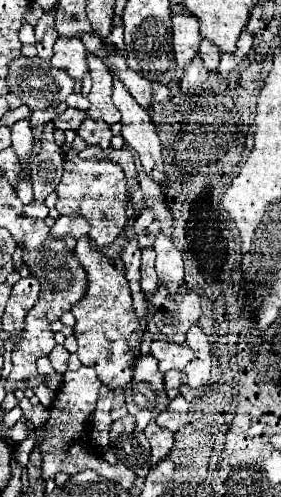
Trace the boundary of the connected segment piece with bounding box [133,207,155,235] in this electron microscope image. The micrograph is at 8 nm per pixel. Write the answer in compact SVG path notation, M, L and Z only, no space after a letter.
M145 207L133 224L133 231L136 235L141 234L153 221L155 215L149 207Z

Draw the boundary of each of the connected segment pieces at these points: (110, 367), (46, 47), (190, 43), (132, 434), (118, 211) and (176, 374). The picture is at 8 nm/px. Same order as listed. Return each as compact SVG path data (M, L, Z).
M78 241L74 255L88 277L88 289L84 297L72 305L72 313L76 317L74 337L78 341L78 357L84 365L96 369L98 379L104 385L126 387L126 383L134 375L134 351L130 349L128 339L134 331L138 331L138 315L132 307L132 293L128 281L122 271L110 259L106 259L106 255L94 251L88 243Z
M54 9L50 13L44 13L44 17L34 27L34 31L36 31L38 57L42 57L44 61L50 61L50 57L52 57L52 45L58 39L58 33L54 29Z
M176 13L172 15L172 29L174 29L174 57L178 67L186 67L194 55L198 53L198 45L202 41L198 33L198 17Z
M132 415L112 423L110 447L114 449L118 461L122 461L140 477L146 477L150 471L150 445L144 433L136 433L136 421Z
M72 157L64 161L64 175L56 187L58 203L56 209L62 215L78 213L90 223L90 241L98 247L110 245L110 239L120 235L126 219L126 177L123 170L112 161L98 161L98 159L80 159Z
M168 371L168 373L164 373L164 387L166 387L166 395L168 397L176 397L180 385L182 385L180 383L180 371Z

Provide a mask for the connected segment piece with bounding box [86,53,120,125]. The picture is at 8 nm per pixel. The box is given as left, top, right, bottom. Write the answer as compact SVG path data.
M88 53L88 67L90 67L90 77L92 77L92 91L88 95L90 109L88 117L90 119L102 119L108 125L114 125L120 121L120 113L116 105L112 103L112 75L110 69L104 65L104 61L92 53Z

